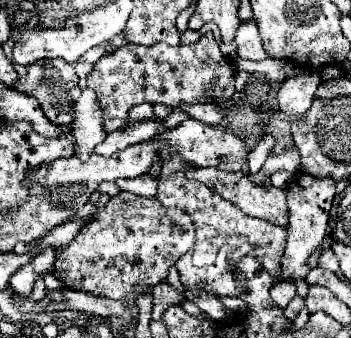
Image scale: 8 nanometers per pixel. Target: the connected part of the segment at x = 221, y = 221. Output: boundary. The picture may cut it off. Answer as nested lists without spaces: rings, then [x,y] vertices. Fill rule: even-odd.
[[[176,154],[170,156],[166,164],[162,164],[160,192],[156,196],[162,204],[184,210],[196,226],[196,236],[198,236],[196,244],[192,246],[192,250],[180,256],[180,264],[176,262],[182,284],[200,286],[214,296],[240,298],[244,294],[244,288],[236,284],[232,264],[236,264],[236,260],[244,258],[246,254],[256,256],[264,264],[264,270],[268,270],[278,280],[280,256],[284,254],[284,246],[286,246],[286,228],[276,228],[266,220],[244,216],[240,208],[236,208],[234,204],[228,204],[228,200],[220,200],[220,196],[212,192],[212,188],[204,188],[204,184],[196,184],[196,180],[184,180],[182,176],[184,172],[180,172],[180,168],[188,168],[188,166],[190,164],[180,160]]]

